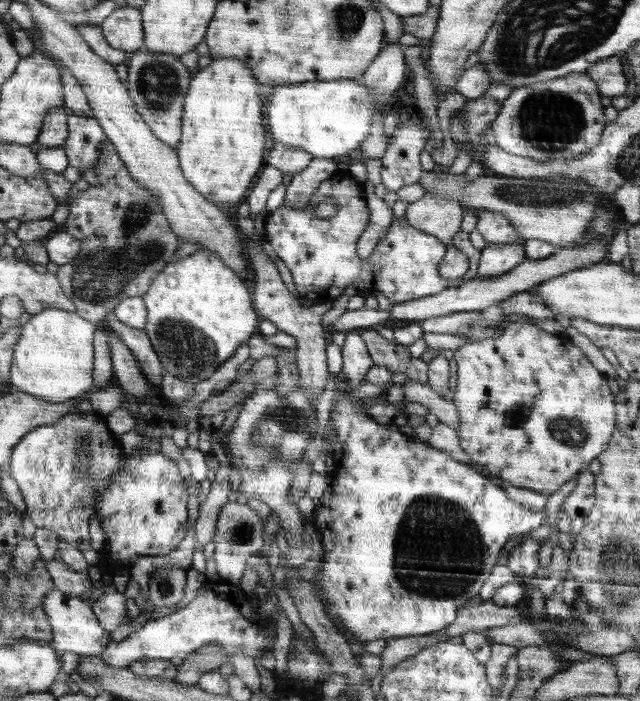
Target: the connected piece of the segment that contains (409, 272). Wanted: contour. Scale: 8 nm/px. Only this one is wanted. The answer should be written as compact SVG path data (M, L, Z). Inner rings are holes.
M337 171L316 188L312 202L302 209L280 206L265 217L264 238L272 246L279 258L292 273L296 290L310 303L332 303L344 292L344 288L354 286L354 292L363 290L366 294L384 294L392 304L408 302L418 298L431 297L443 290L458 288L479 274L482 250L470 242L469 232L455 234L450 244L460 250L470 261L464 276L445 279L440 276L439 264L444 258L447 244L435 235L413 227L406 217L392 219L386 234L380 239L372 254L365 259L357 253L357 242L368 226L370 211L360 192L360 184L350 176L350 172ZM324 200L334 200L337 213L320 220L312 214L315 206Z

